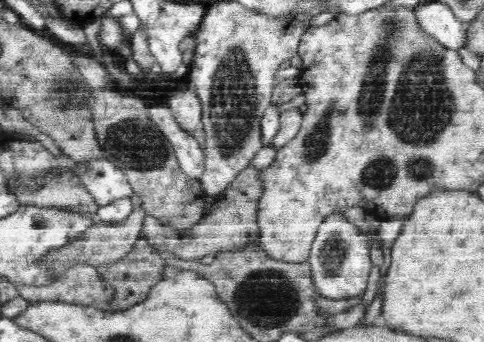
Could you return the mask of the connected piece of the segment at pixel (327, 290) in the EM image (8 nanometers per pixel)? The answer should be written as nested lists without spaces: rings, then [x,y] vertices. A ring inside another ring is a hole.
[[[337,207],[323,217],[310,250],[308,259],[313,273],[313,284],[316,292],[323,296],[351,297],[361,294],[366,289],[366,282],[375,263],[371,257],[371,248],[392,248],[403,225],[401,217],[382,219],[376,234],[367,235],[361,231],[361,227],[349,222],[346,211],[347,209]]]

